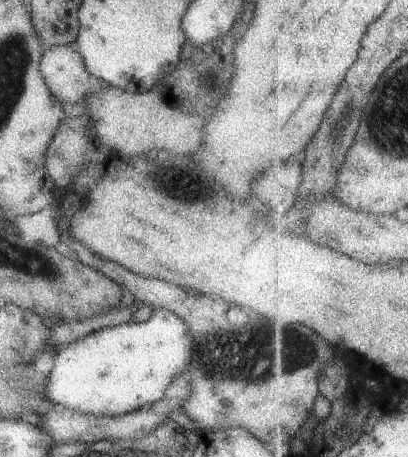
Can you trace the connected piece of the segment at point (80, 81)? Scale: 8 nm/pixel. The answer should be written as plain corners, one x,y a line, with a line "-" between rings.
72,45
42,48
40,72
50,92
63,104
82,103
91,92
91,72

